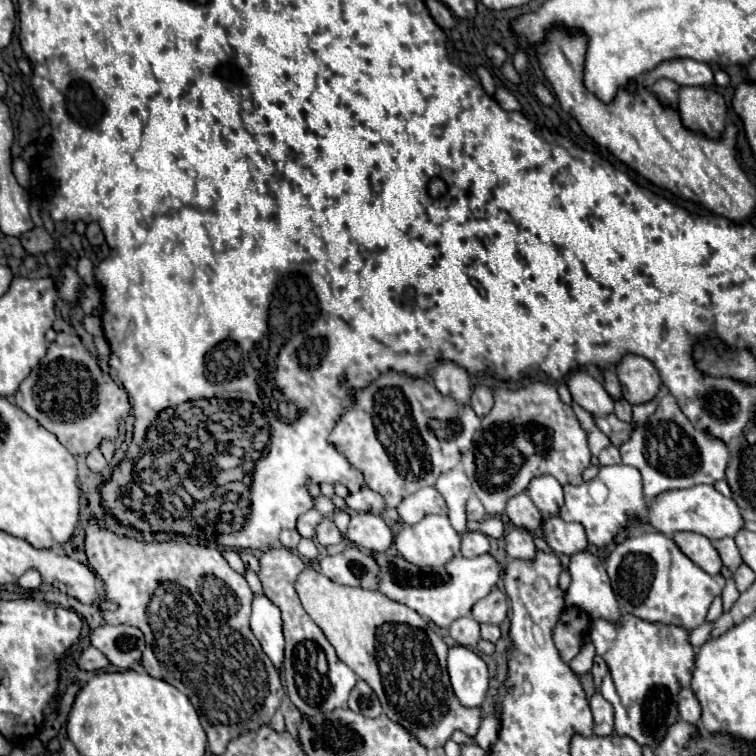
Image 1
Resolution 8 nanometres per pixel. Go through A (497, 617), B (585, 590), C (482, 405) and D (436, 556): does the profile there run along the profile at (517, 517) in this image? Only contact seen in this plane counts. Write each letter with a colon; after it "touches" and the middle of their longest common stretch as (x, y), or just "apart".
A: apart
B: apart
C: apart
D: apart

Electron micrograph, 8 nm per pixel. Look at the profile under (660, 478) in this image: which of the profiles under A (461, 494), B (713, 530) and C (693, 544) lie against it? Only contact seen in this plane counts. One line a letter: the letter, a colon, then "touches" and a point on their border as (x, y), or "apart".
A: apart
B: touches (680, 488)
C: apart

